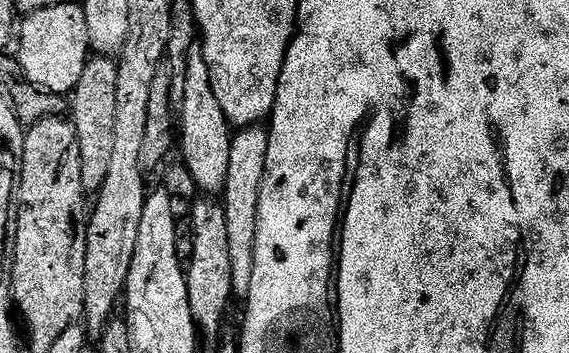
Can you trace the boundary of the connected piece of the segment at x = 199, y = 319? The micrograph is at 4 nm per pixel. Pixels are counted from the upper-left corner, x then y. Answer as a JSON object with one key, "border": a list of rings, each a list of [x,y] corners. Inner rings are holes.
{"border":[[[202,199],[206,201],[195,200],[194,206],[190,209],[190,229],[194,232],[194,246],[190,249],[190,261],[188,257],[188,268],[186,269],[186,282],[188,283],[188,303],[192,307],[192,315],[194,316],[194,322],[197,323],[201,336],[206,337],[218,337],[222,333],[222,324],[226,321],[226,312],[230,309],[230,301],[235,300],[234,284],[232,283],[232,247],[228,247],[228,219],[226,218],[226,206],[222,204],[218,199]]]}

